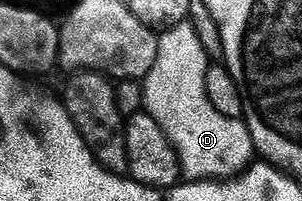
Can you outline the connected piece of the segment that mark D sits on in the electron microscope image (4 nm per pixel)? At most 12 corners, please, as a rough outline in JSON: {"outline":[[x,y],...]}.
{"outline":[[190,21],[160,33],[139,95],[188,181],[228,180],[250,130],[209,98]]}

